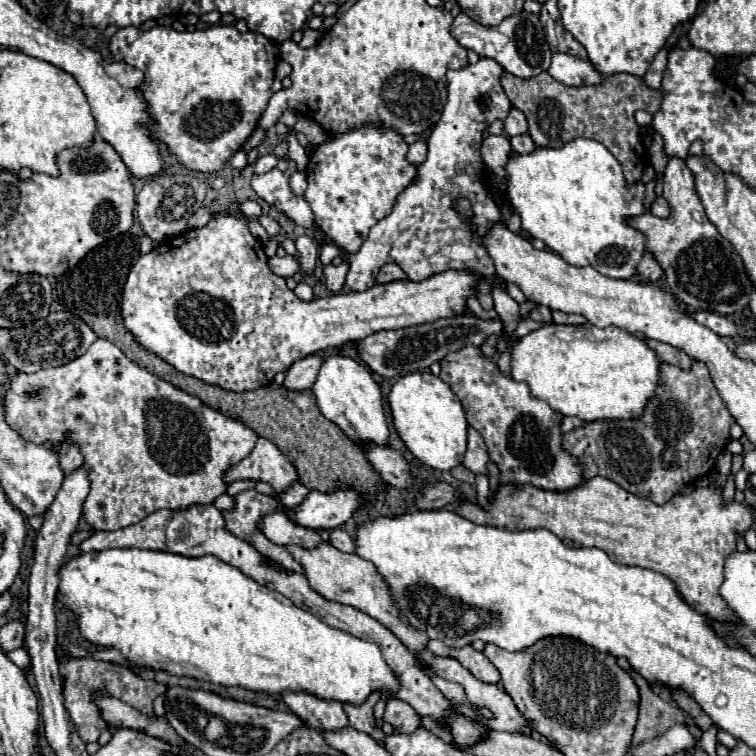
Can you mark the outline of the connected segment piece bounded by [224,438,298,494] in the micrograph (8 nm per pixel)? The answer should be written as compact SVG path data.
M258 438L254 450L240 460L238 464L230 466L224 472L224 480L236 482L236 480L264 480L274 486L276 494L286 490L292 482L298 480L296 468L288 460L286 454L282 454L270 440Z

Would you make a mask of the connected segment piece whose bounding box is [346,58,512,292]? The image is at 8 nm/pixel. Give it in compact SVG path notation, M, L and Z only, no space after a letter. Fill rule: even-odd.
M480 58L472 66L466 66L462 70L450 70L446 74L448 100L446 100L444 112L442 112L436 128L432 130L432 134L428 138L428 158L418 166L418 174L410 182L410 186L396 198L392 212L370 230L370 236L362 244L360 252L354 256L348 256L350 272L346 276L346 286L350 290L364 292L364 290L372 288L376 284L376 274L384 264L398 264L404 270L404 274L414 282L426 280L426 278L446 272L446 270L464 270L464 272L476 274L476 276L494 276L496 274L492 258L488 256L484 244L480 240L476 240L474 232L478 234L478 238L484 238L492 230L492 226L498 224L498 220L500 220L500 210L498 210L496 202L492 198L488 198L488 190L482 182L484 162L482 162L480 146L482 146L484 132L488 130L488 126L498 118L504 120L512 108L508 96L504 94L504 90L500 86L502 72L504 70L500 68L500 64L496 64L492 58ZM460 164L464 164L464 170L456 168ZM462 198L470 200L470 204L472 204L472 218L468 218L468 220L464 220L456 210L456 202ZM458 246L472 248L476 256L456 256Z

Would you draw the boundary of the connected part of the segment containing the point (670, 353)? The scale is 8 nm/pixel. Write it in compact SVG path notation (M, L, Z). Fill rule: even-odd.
M646 340L646 342L648 342L648 346L658 354L658 358L660 358L664 364L672 364L672 366L678 366L678 368L682 368L682 370L690 370L690 368L692 368L694 360L692 360L686 352L682 352L682 350L678 350L678 348L672 348L670 344L660 344L660 342L656 342L656 340Z

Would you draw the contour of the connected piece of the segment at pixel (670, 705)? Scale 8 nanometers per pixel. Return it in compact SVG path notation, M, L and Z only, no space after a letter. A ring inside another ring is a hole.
M636 672L632 674L632 678L640 690L640 712L638 712L638 724L632 746L658 738L676 724L686 724L684 710L678 708L676 702L662 700L656 692L652 692L652 686Z

